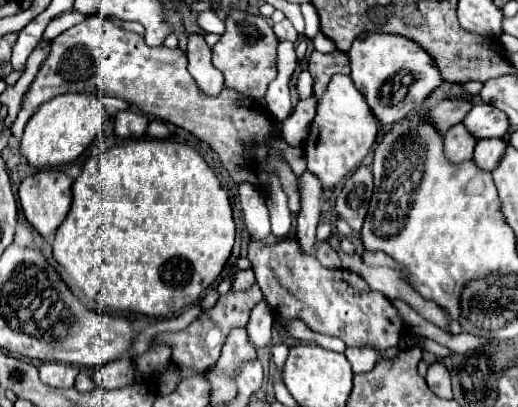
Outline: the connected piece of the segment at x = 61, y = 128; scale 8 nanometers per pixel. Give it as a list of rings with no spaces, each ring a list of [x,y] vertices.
[[[80,93],[58,95],[42,103],[40,109],[30,117],[22,135],[20,153],[28,159],[32,167],[38,169],[68,165],[76,157],[80,157],[84,149],[92,143],[92,139],[102,129],[104,119],[106,119],[106,111],[96,95],[80,95]]]

